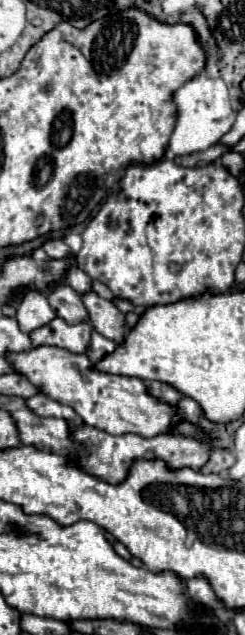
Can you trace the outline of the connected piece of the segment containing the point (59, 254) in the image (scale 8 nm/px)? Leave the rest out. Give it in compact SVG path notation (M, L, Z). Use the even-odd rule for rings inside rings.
M45 240L45 244L41 248L51 258L73 258L71 250L67 248L67 244L63 244L63 240Z

